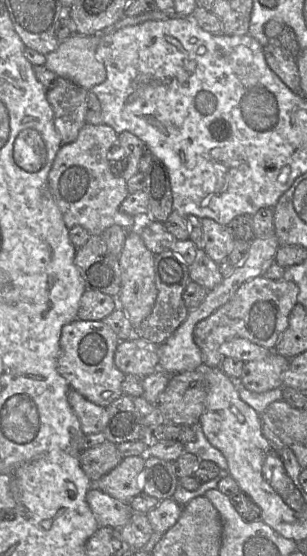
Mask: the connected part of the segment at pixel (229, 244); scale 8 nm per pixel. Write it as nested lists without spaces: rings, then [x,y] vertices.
[[[200,218],[204,248],[203,251],[215,263],[219,264],[233,248],[234,239],[227,226],[221,225],[210,218]]]

